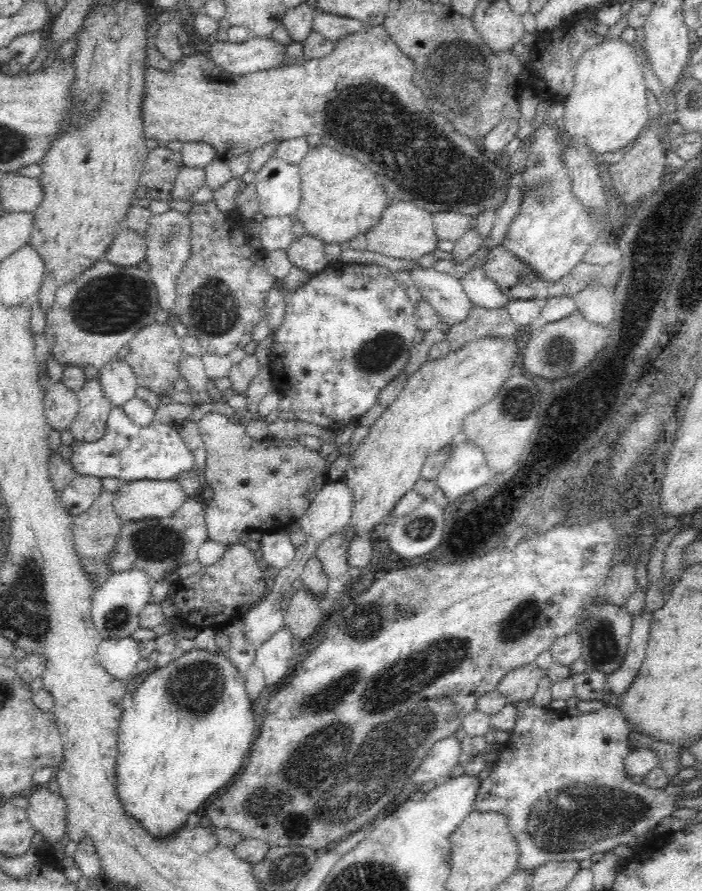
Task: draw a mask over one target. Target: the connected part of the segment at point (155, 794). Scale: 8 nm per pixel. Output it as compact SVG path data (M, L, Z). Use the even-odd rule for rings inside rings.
M198 648L183 653L182 656L174 661L170 661L162 668L152 668L149 671L149 675L138 685L136 692L132 696L133 705L123 710L123 715L119 722L118 756L115 768L116 795L118 795L124 810L138 820L138 822L142 823L142 827L149 832L150 836L157 840L164 840L164 838L174 836L181 826L186 825L187 814L196 812L208 800L211 794L216 794L220 788L228 786L228 782L231 782L236 774L240 772L246 752L249 752L254 739L252 703L250 703L250 697L248 697L246 692L245 678L238 672L227 654L198 650Z

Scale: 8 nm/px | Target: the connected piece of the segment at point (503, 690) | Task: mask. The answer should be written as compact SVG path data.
M536 663L518 666L506 673L497 686L497 692L506 696L508 702L519 703L530 700L540 684L540 679L545 676L545 671Z

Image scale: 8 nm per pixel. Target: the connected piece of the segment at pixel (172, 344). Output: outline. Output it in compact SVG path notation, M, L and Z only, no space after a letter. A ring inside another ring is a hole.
M154 322L135 332L129 340L127 354L125 360L137 379L137 387L148 388L151 392L162 396L168 394L169 388L179 379L178 364L182 360L184 351L181 338L178 338L175 330L167 323Z

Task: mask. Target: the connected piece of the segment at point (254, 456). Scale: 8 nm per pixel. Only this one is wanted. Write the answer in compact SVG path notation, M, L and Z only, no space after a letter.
M210 412L197 420L198 429L206 448L205 469L202 486L207 484L214 491L212 500L204 501L205 525L209 540L232 546L240 543L242 532L286 530L306 515L314 498L328 480L328 464L318 450L309 449L304 439L281 440L265 437L253 441L246 433L245 424L237 419L229 419L224 414Z

